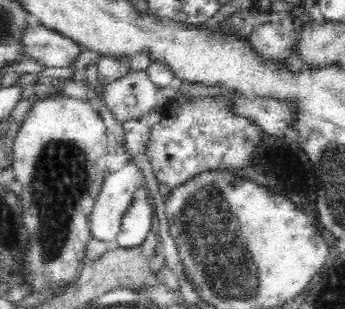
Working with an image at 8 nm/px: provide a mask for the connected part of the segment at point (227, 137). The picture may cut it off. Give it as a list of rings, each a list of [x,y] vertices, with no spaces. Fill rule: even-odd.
[[[192,80],[182,81],[180,92],[181,95],[187,99],[186,104],[172,105],[172,109],[176,111],[176,115],[173,117],[164,117],[158,124],[150,128],[150,139],[148,141],[148,145],[146,145],[145,154],[152,165],[156,179],[158,179],[160,183],[164,183],[168,189],[174,190],[175,187],[182,186],[184,183],[188,182],[188,180],[198,177],[198,175],[204,174],[207,171],[222,170],[230,173],[230,169],[234,169],[234,167],[236,167],[236,169],[240,169],[240,167],[250,165],[250,163],[252,163],[252,151],[254,151],[254,149],[256,149],[256,145],[260,143],[260,127],[253,123],[251,117],[247,117],[247,115],[239,115],[239,113],[235,111],[235,100],[239,100],[241,98],[240,93],[238,93],[238,91],[231,91],[228,87],[221,87],[221,85],[204,85],[204,83],[194,83]]]

